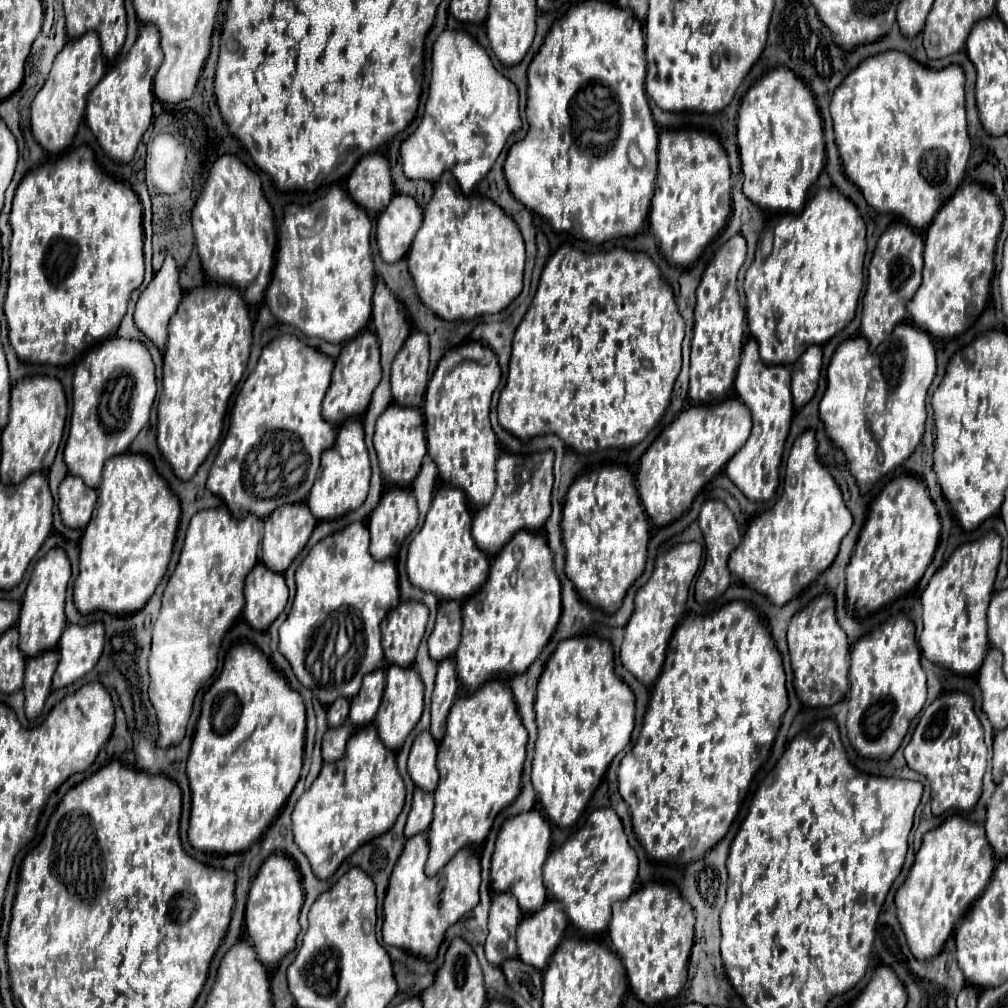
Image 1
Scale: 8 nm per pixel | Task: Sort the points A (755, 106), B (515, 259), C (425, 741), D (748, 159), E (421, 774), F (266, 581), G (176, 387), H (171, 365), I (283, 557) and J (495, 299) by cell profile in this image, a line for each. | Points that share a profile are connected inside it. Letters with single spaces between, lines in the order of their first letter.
A D
B J
C E
F
G H
I

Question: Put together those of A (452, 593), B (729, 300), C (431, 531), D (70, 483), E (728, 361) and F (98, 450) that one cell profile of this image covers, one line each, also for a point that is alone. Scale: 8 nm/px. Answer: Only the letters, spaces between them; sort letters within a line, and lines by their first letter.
A C
B E
D
F

